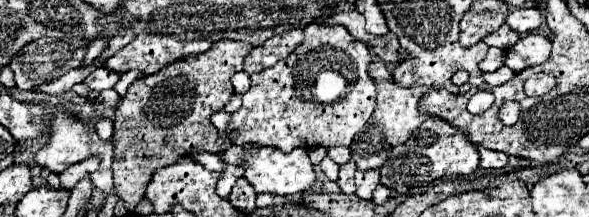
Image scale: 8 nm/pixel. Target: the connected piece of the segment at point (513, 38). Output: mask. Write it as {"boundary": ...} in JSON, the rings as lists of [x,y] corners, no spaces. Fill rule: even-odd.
{"boundary":[[[503,24],[497,32],[493,32],[493,34],[489,34],[489,36],[483,38],[483,42],[485,42],[487,46],[495,46],[495,48],[501,48],[501,50],[511,48],[517,40],[519,40],[519,34],[513,32],[513,30],[509,30],[507,24]]]}

